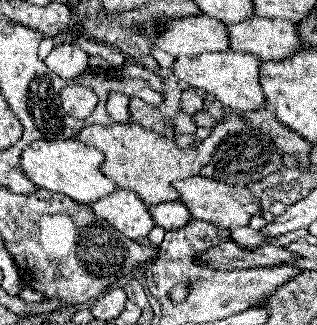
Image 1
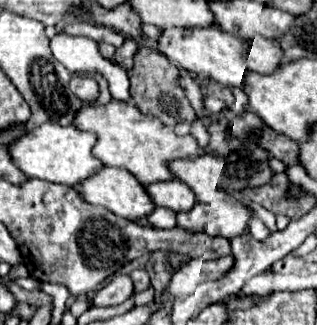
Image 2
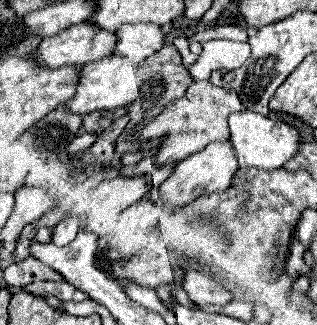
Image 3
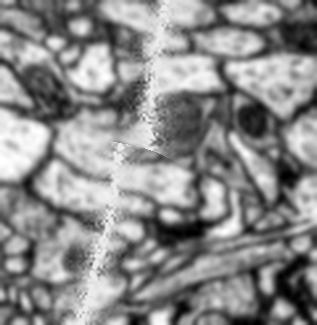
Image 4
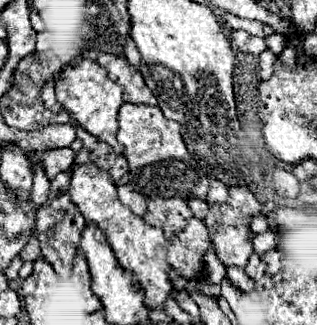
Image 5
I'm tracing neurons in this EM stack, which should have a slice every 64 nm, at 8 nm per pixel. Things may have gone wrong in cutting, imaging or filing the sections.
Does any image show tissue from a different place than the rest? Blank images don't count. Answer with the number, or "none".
5

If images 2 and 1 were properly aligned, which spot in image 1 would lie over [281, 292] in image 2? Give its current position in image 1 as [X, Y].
[292, 270]

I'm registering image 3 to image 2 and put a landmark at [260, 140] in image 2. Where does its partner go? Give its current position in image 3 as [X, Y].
[37, 145]

